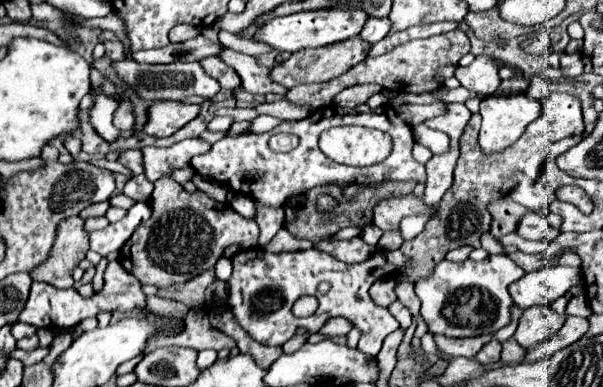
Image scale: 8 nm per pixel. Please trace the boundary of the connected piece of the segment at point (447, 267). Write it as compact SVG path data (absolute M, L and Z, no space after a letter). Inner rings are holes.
M507 254L487 256L481 262L449 262L437 264L433 274L425 280L415 282L415 292L421 300L421 318L429 326L431 334L445 334L451 338L471 338L483 334L495 334L499 328L511 322L513 298L507 286L525 276Z

